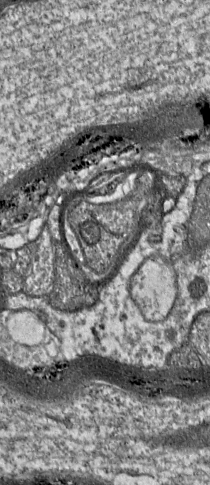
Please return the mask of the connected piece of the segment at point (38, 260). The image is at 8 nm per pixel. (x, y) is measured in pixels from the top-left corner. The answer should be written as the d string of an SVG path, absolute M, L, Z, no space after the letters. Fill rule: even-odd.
M45 224L40 235L27 245L30 265L22 291L30 296L48 296L55 276L55 241Z

